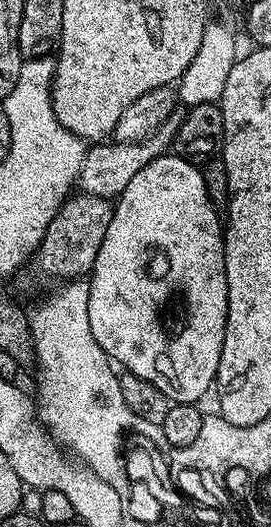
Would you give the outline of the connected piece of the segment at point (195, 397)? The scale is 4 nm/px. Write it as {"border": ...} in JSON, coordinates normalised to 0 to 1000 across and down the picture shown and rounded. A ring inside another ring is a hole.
{"border":[[[646,288],[590,292],[542,319],[524,319],[454,364],[432,370],[410,410],[410,433],[395,433],[395,448],[380,448],[380,463],[365,463],[365,486],[351,486],[351,501],[325,522],[328,575],[321,600],[336,607],[336,638],[365,645],[365,660],[380,660],[406,683],[450,704],[506,710],[542,729],[557,729],[601,753],[638,767],[727,767],[756,746],[790,738],[808,698],[808,676],[823,668],[823,638],[838,615],[838,516],[830,514],[830,448],[823,414],[804,393],[764,372],[764,349],[749,349],[738,321],[701,302],[668,300]]]}

